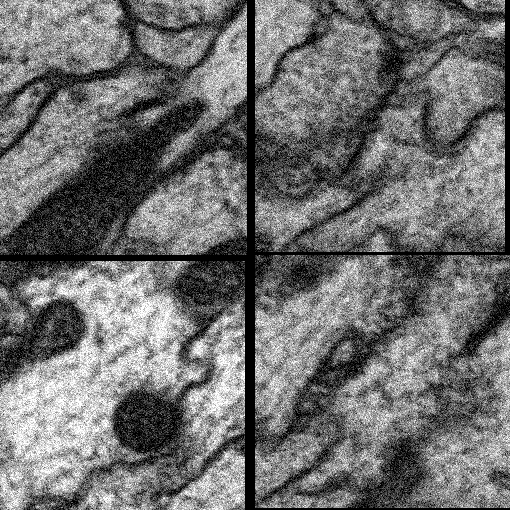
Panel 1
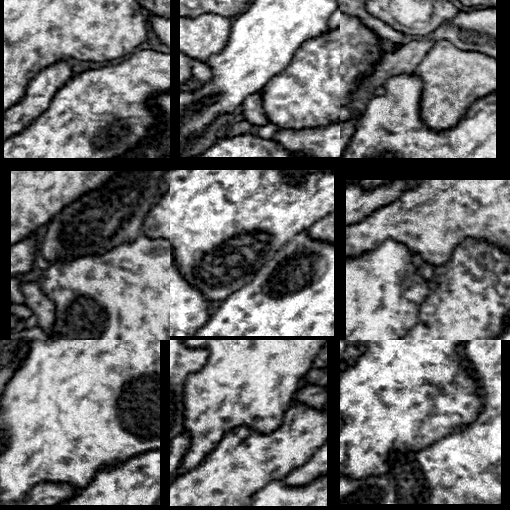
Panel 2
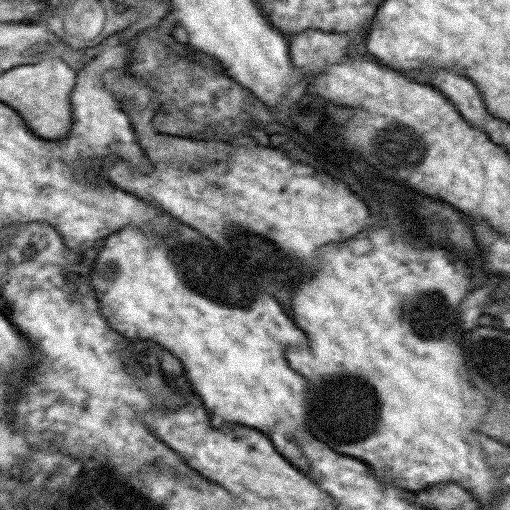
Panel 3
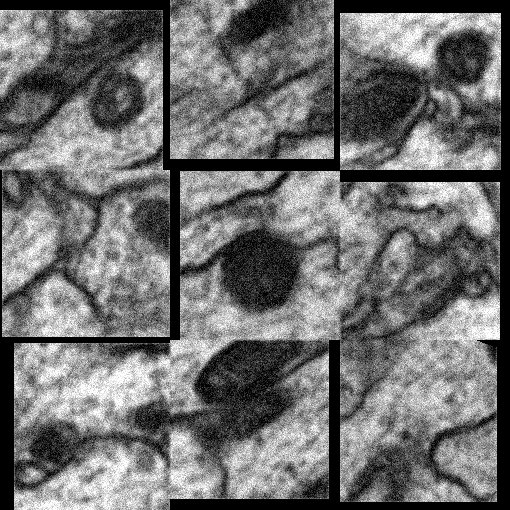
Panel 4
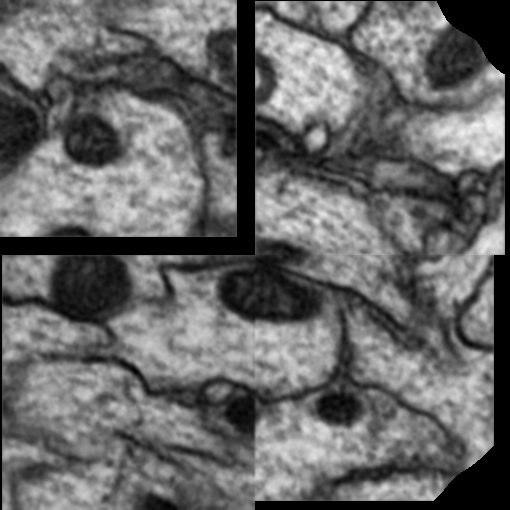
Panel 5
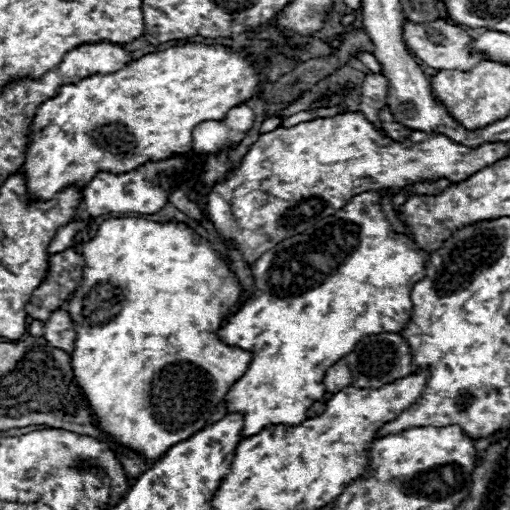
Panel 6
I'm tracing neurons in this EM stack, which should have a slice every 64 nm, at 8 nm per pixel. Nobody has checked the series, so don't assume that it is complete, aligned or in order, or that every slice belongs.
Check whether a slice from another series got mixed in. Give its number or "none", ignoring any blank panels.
none

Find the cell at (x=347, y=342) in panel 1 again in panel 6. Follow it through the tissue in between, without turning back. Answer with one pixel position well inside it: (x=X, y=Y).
(x=338, y=377)

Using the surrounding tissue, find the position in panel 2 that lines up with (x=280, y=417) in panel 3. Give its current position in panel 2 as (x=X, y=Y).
(x=215, y=412)

